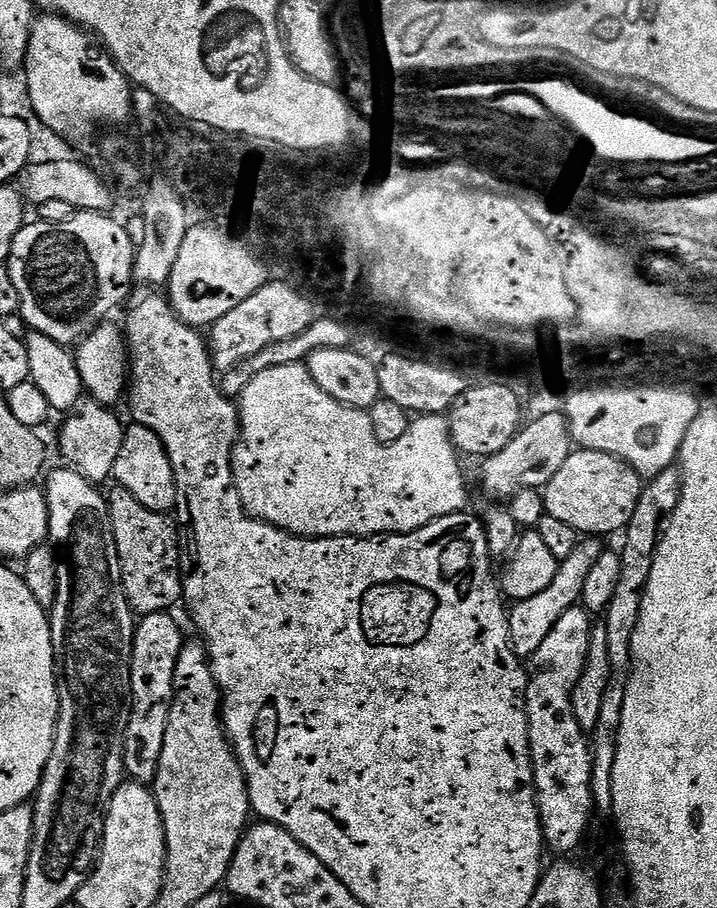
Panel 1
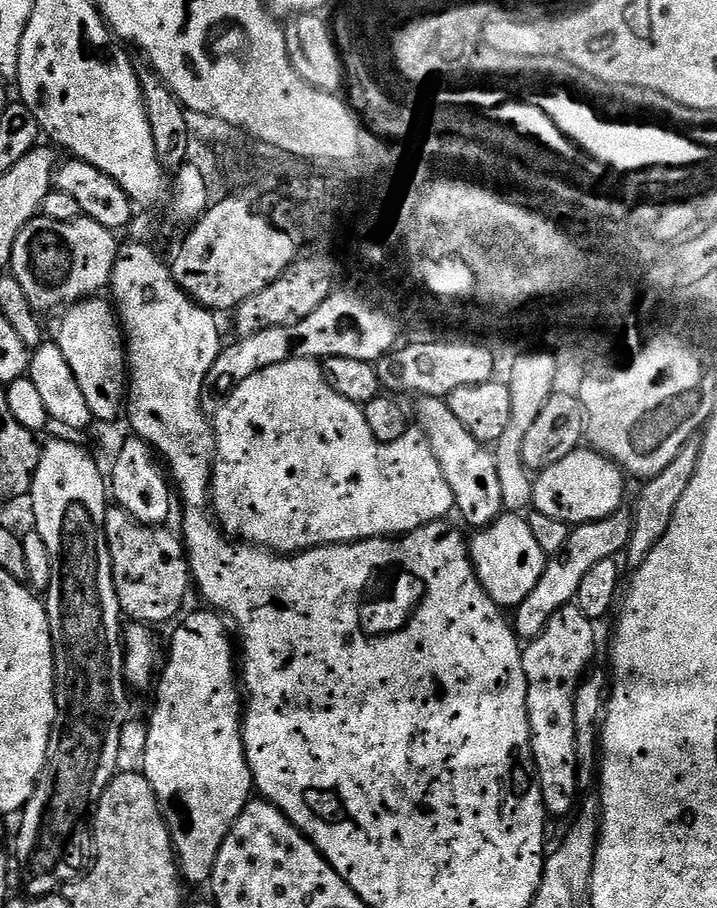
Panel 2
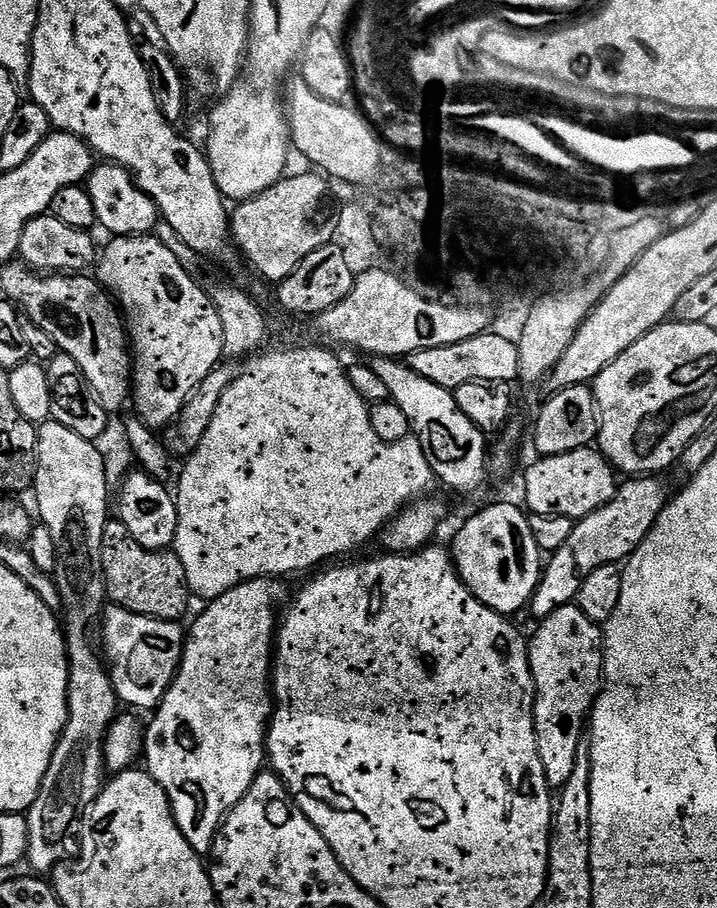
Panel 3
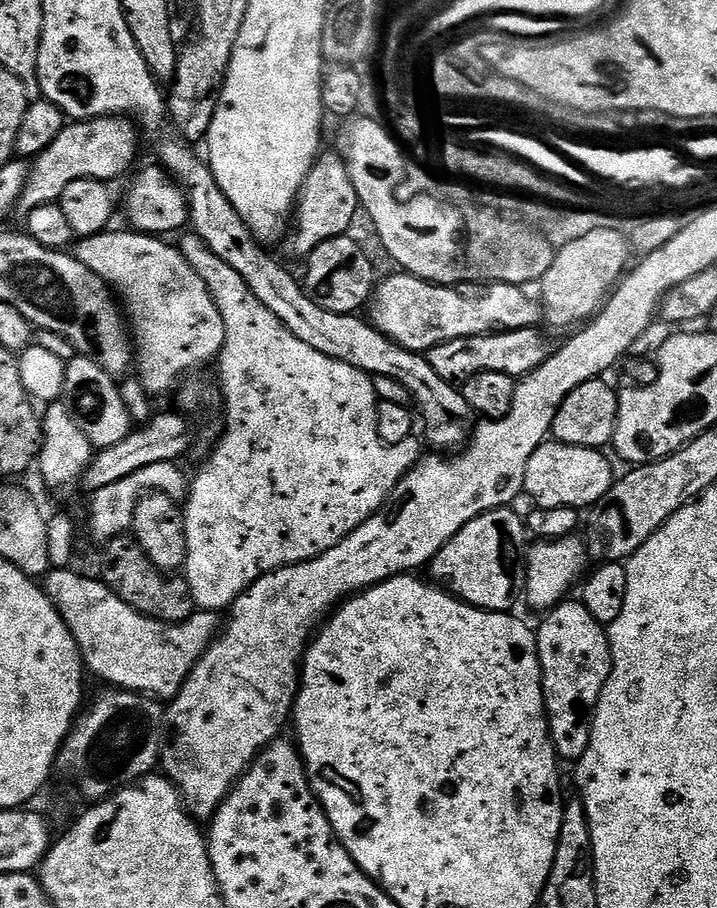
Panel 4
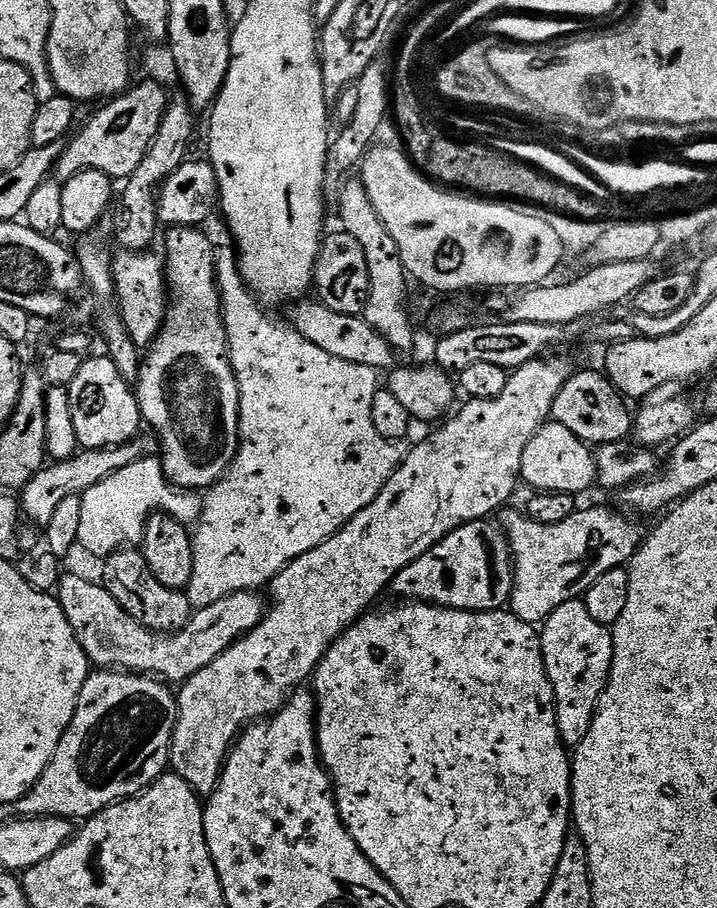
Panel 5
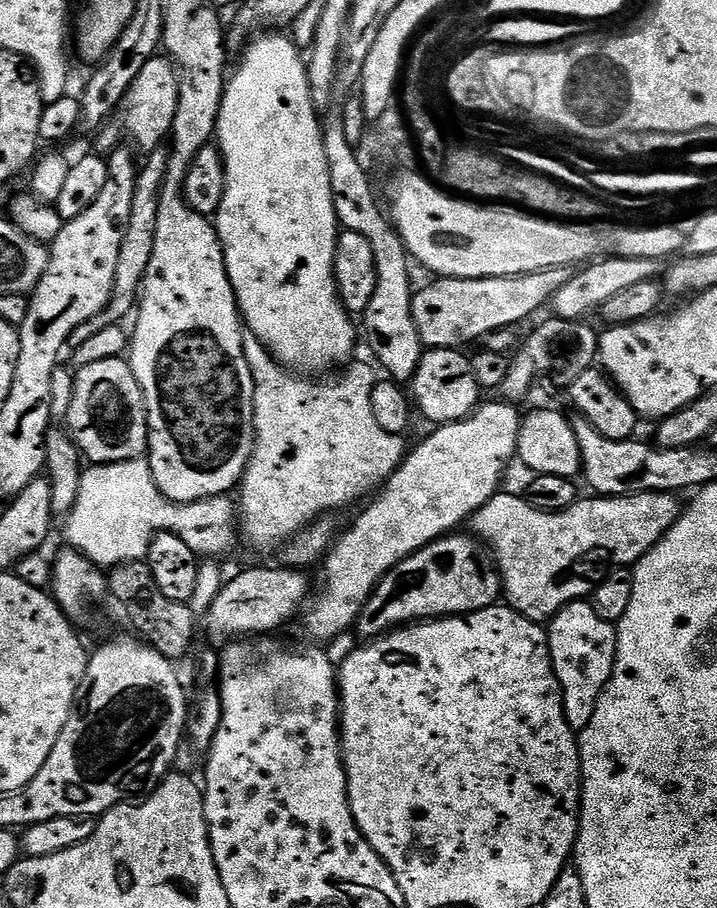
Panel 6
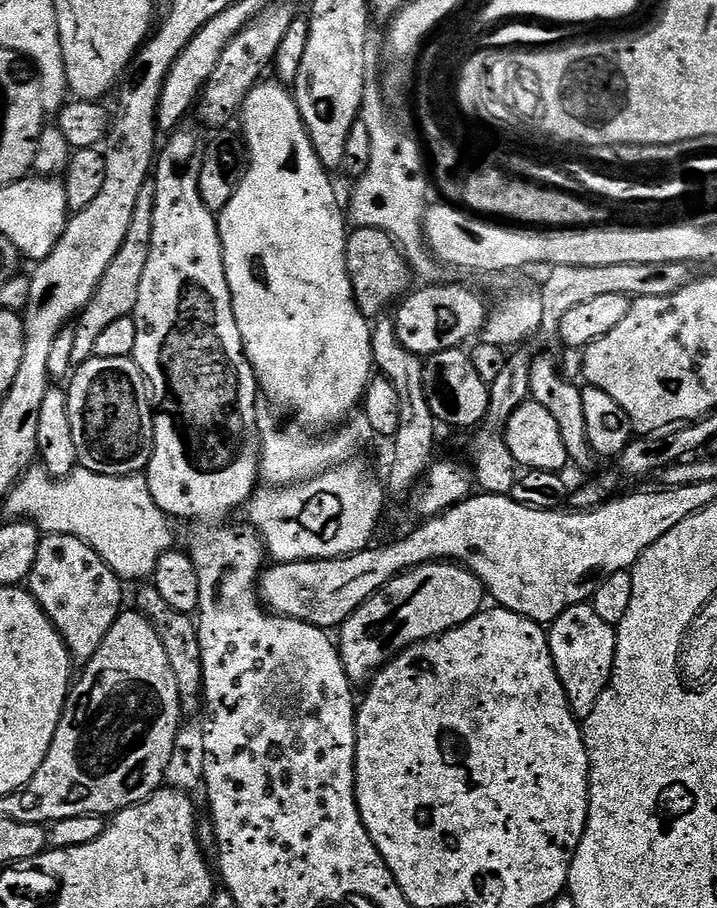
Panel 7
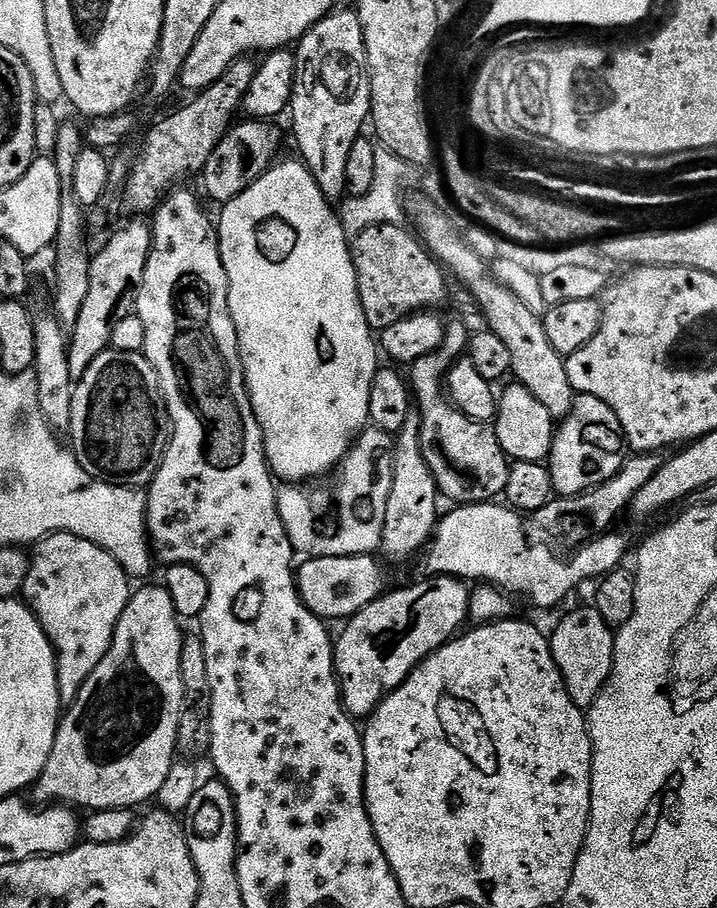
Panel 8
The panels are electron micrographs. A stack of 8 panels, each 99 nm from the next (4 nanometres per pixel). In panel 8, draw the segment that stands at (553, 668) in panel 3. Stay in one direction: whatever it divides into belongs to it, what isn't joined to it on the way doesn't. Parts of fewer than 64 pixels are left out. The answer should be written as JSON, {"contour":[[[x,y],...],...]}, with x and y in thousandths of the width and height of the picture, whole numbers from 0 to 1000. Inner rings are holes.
{"contour":[[[828,667],[803,670],[794,678],[784,680],[781,688],[767,696],[767,708],[773,729],[789,751],[795,769],[810,782],[824,780],[840,756],[851,747],[859,710],[855,693],[848,691],[848,686]]]}

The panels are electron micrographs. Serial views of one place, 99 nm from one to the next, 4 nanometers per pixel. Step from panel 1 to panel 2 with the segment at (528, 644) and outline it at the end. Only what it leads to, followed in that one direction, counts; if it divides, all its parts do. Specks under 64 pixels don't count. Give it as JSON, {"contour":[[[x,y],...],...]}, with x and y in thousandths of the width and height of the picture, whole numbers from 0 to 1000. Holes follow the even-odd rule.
{"contour":[[[870,562],[821,577],[802,578],[792,587],[789,601],[784,601],[780,610],[760,620],[756,637],[750,637],[750,645],[745,645],[739,659],[734,659],[718,670],[717,691],[721,702],[735,707],[756,698],[770,677],[802,662],[806,645],[812,645],[812,637],[817,637],[817,631],[834,623],[834,619],[863,613],[863,608],[866,611],[874,605],[880,587],[881,569]]]}

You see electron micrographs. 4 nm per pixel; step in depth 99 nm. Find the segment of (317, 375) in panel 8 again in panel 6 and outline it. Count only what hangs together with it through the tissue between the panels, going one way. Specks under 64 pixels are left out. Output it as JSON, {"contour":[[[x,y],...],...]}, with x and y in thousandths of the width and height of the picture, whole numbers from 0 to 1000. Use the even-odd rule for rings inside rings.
{"contour":[[[358,39],[344,50],[329,85],[317,89],[298,151],[312,173],[312,216],[298,246],[312,273],[329,338],[344,365],[364,374],[386,401],[424,412],[452,412],[492,395],[499,361],[491,358],[492,349],[480,340],[469,320],[463,298],[471,248],[460,209],[460,183],[455,178],[449,132],[441,129],[444,120],[435,111],[435,91],[418,62],[420,54],[400,39]]]}

